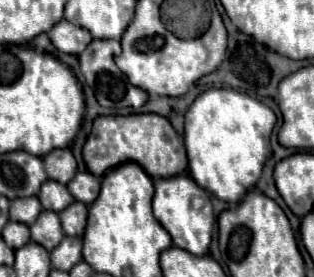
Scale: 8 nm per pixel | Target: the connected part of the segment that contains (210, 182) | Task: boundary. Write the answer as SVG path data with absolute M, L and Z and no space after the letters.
M207 89L193 101L193 105L185 113L183 137L185 137L187 157L189 157L189 175L195 179L195 183L199 183L199 187L213 193L221 201L239 203L249 191L255 189L261 177L267 151L269 151L269 137L275 127L275 121L277 117L267 105L263 105L261 101L245 93L239 93L233 89Z

